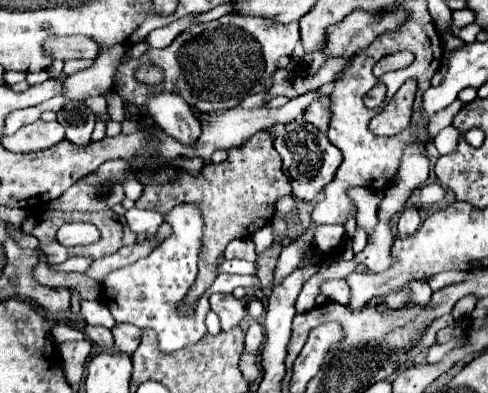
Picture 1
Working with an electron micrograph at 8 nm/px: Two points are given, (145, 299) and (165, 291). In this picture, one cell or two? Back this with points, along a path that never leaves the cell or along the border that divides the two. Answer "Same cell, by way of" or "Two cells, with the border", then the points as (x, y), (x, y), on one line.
Same cell, by way of (156, 297)

